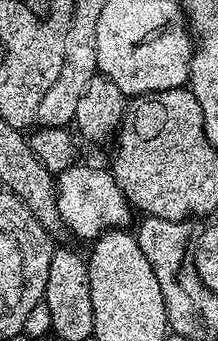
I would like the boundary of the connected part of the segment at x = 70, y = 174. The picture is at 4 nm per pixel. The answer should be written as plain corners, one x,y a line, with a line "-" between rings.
83,162
71,164
56,176
56,201
65,227
85,242
91,242
106,232
127,229
134,215
132,205
122,194
111,171
107,167
91,168

